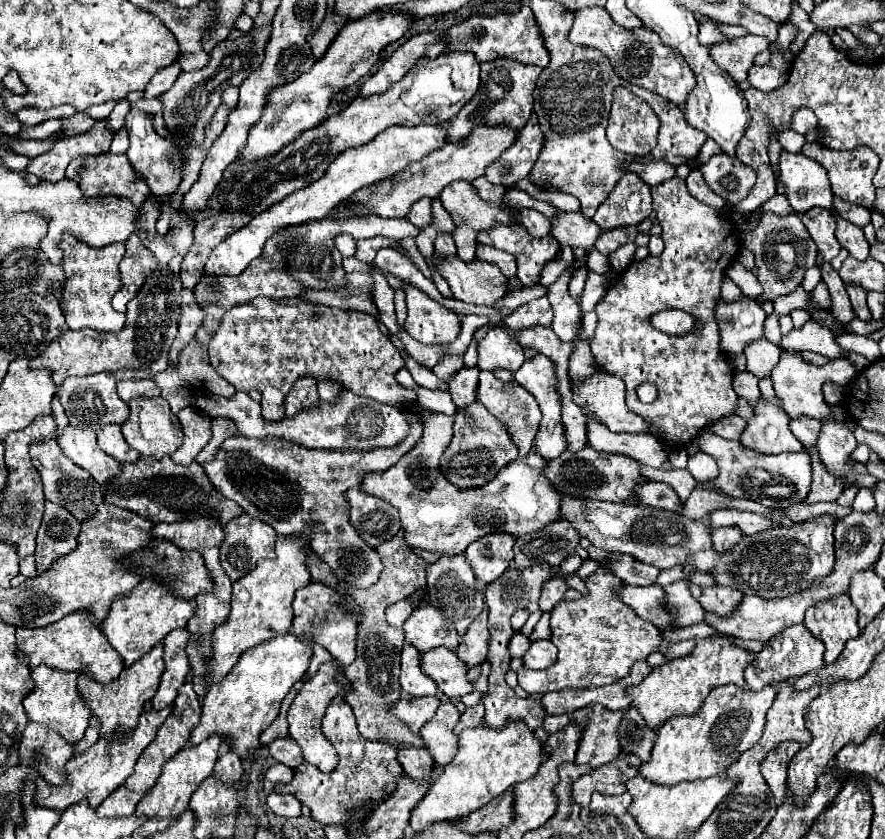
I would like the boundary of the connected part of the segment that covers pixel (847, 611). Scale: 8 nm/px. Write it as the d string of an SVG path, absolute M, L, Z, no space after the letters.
M848 594L840 598L830 598L830 602L824 602L822 606L812 606L810 610L806 610L804 626L812 632L814 638L824 642L826 664L832 664L840 656L840 652L844 650L844 644L850 638L860 636L856 616L858 614Z

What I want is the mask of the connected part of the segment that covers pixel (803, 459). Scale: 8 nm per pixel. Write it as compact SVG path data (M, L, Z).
M704 430L698 436L698 444L702 452L710 454L718 462L720 468L720 476L716 480L702 484L708 490L722 490L732 498L748 498L770 508L790 508L794 504L804 502L806 494L810 492L812 464L810 454L806 454L806 450L798 454L776 454L776 456L754 454L752 450L742 448L738 440L724 440L708 430Z

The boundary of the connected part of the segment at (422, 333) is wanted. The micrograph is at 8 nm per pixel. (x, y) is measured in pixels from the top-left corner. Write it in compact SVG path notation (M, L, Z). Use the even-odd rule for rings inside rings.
M404 284L408 316L406 316L406 332L414 336L418 342L428 344L450 344L460 336L460 318L450 312L420 288L412 284Z

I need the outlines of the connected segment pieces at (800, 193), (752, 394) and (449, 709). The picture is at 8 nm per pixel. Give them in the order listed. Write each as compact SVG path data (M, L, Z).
M782 150L780 154L780 180L786 188L786 198L796 212L806 212L814 206L832 208L832 190L824 166L806 158L804 154L792 154Z
M736 372L734 380L732 380L732 388L750 406L754 406L758 402L760 390L758 390L758 378L754 374L750 374L750 372Z
M446 700L440 702L436 714L426 722L426 726L420 728L420 738L424 740L424 746L432 754L436 766L444 766L446 762L450 762L450 758L454 758L458 750L458 738L452 734L458 718L460 712L450 700Z

